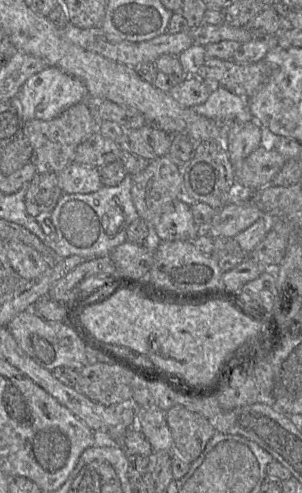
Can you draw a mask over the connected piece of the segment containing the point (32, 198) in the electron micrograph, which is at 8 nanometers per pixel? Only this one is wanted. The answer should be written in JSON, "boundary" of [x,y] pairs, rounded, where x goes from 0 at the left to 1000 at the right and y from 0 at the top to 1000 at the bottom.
{"boundary":[[[119,351],[83,400],[89,432],[119,440],[139,430],[169,430],[205,394],[192,351]]]}

